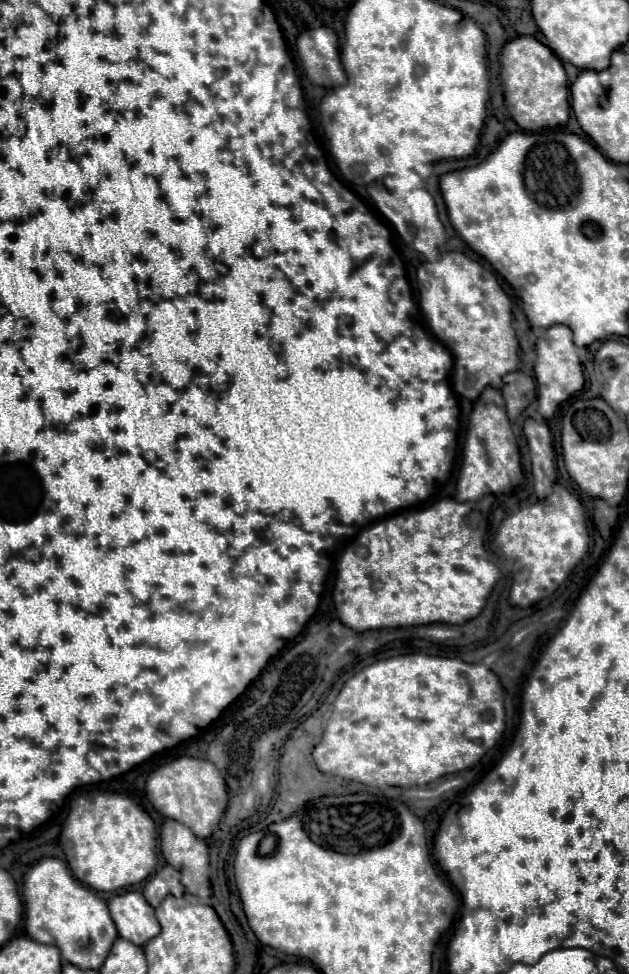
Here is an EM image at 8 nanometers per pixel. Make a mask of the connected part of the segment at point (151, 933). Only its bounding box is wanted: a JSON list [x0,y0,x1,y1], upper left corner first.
[108,890,160,946]

